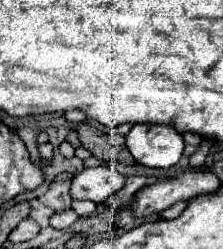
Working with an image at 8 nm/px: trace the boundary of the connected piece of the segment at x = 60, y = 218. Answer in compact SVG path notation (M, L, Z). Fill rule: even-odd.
M64 209L64 211L58 211L50 217L50 225L54 229L68 229L76 219L78 219L78 215L72 209Z

